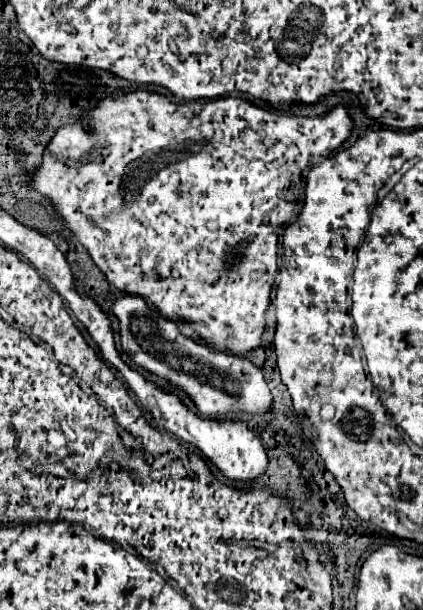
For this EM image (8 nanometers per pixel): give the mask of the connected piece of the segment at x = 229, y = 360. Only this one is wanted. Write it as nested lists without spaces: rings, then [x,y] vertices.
[[[126,295],[120,297],[114,307],[114,315],[120,321],[122,349],[128,357],[150,373],[168,379],[172,385],[182,387],[204,417],[224,419],[230,413],[266,413],[272,405],[270,389],[262,377],[262,371],[240,355],[228,355],[214,351],[202,343],[184,337],[176,323],[152,309],[142,297]]]

